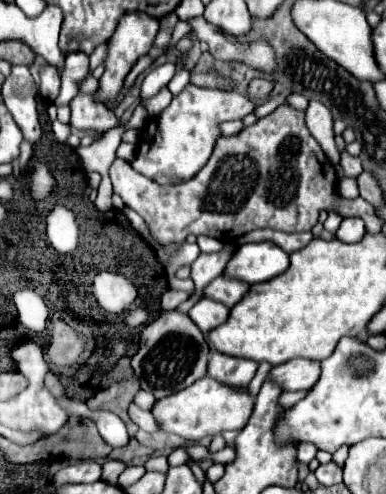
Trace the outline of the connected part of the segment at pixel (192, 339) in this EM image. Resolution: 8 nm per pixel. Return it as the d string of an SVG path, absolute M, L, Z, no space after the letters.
M171 310L161 312L141 328L139 350L131 358L131 368L143 390L151 392L155 398L165 398L201 380L207 374L207 356L209 346L197 324L187 314Z

